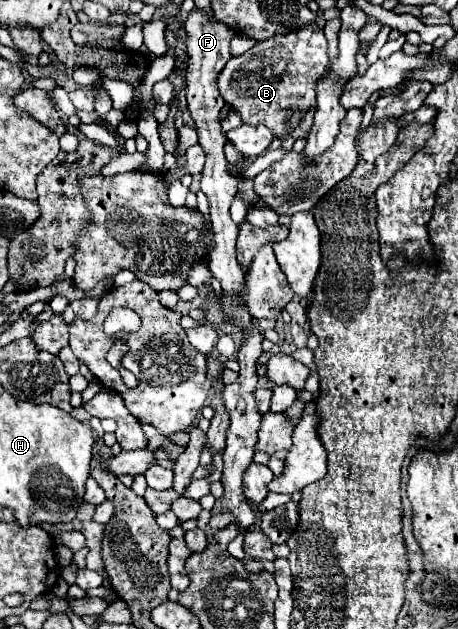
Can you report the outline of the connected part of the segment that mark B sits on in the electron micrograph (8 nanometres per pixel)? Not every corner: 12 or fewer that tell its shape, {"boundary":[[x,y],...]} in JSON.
{"boundary":[[317,24],[257,42],[219,74],[245,124],[285,136],[315,106],[327,60]]}

